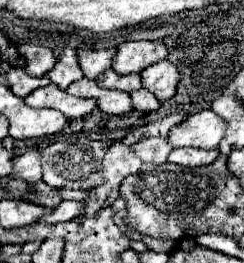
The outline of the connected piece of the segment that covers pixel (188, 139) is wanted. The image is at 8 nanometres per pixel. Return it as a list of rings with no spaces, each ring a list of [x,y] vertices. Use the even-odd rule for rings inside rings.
[[[204,109],[192,113],[182,121],[182,125],[174,125],[170,129],[168,141],[176,147],[200,147],[200,149],[216,149],[226,133],[226,121],[220,119],[212,109]]]

